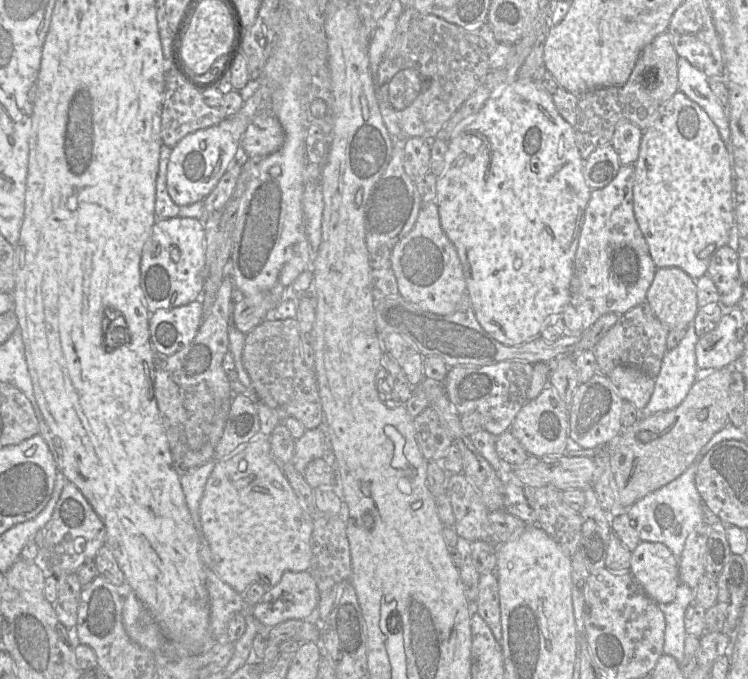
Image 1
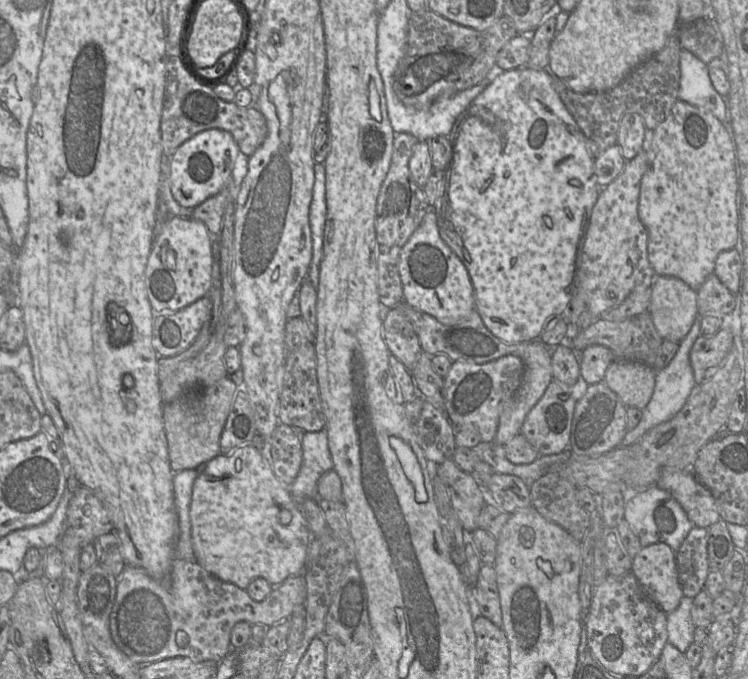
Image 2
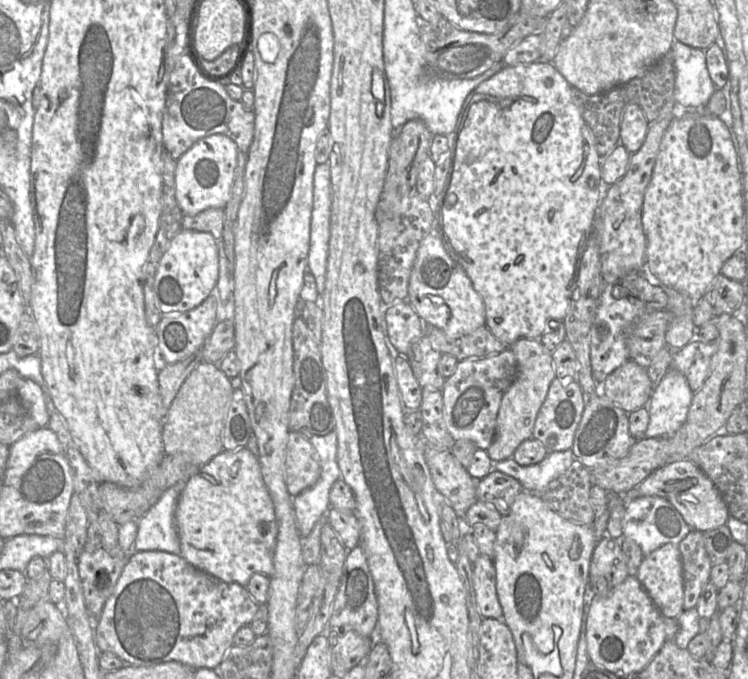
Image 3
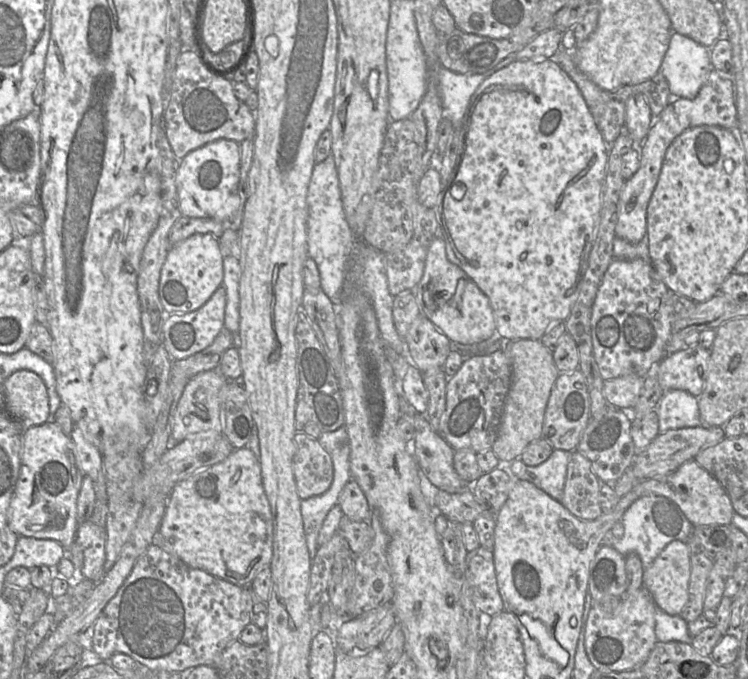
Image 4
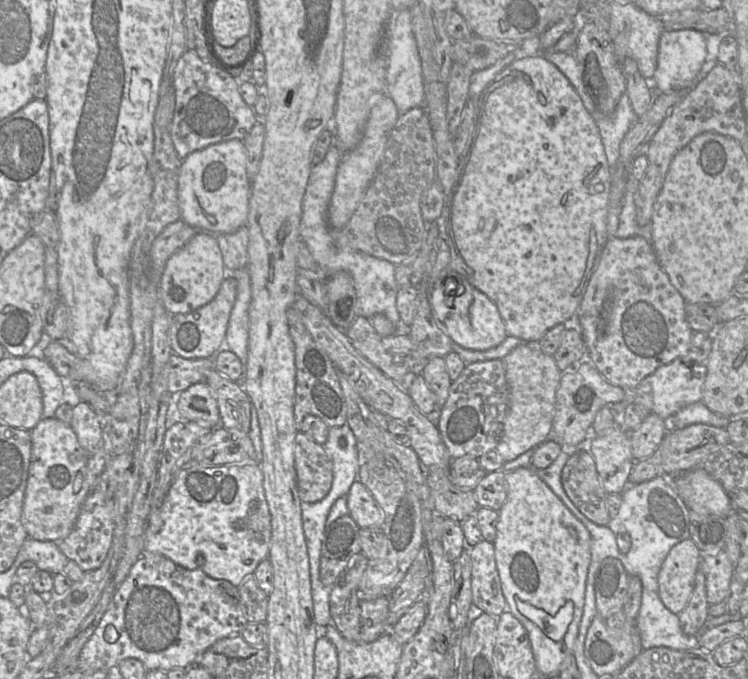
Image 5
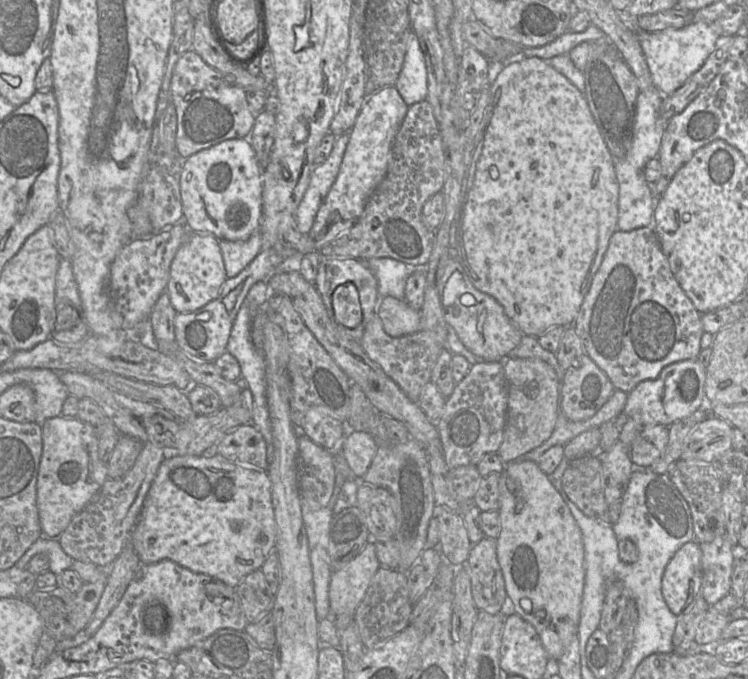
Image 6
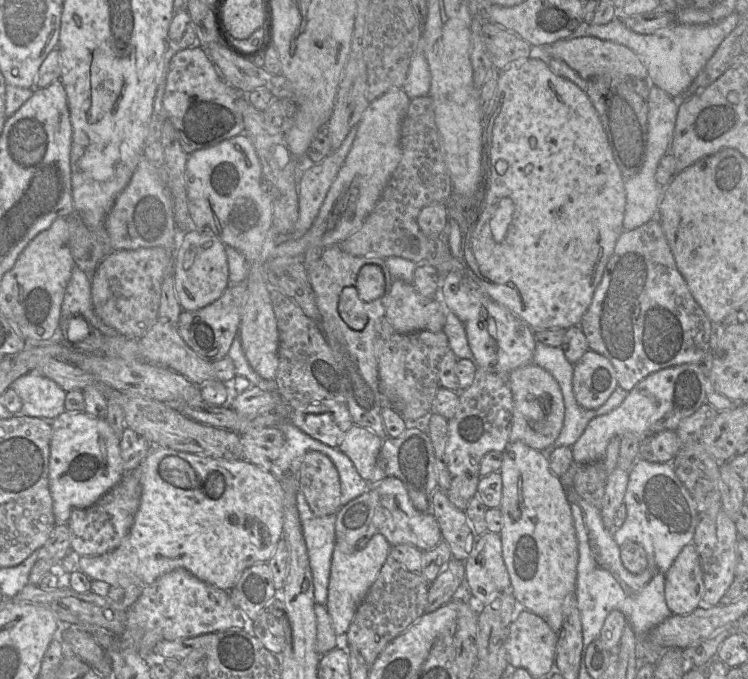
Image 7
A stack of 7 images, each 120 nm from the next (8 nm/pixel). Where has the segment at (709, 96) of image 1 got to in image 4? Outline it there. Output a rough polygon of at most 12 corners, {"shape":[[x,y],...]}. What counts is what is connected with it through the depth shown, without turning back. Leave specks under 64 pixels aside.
{"shape":[[671,34],[660,72],[672,95],[695,98],[708,48]]}

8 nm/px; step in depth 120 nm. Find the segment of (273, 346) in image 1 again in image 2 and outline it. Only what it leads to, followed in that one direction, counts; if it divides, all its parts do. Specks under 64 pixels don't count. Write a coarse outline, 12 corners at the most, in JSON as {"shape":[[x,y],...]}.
{"shape":[[300,317],[285,325],[278,420],[326,428],[314,341]]}

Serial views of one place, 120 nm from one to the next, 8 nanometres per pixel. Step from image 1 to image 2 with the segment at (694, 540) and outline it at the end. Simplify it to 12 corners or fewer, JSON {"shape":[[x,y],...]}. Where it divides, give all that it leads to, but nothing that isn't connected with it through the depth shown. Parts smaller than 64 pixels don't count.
{"shape":[[694,526],[676,552],[684,596],[705,588],[708,528]]}

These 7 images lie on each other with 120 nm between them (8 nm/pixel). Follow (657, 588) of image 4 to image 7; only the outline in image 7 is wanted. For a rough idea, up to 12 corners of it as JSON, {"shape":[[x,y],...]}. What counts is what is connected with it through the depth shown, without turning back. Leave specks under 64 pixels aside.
{"shape":[[685,545],[665,577],[672,615],[702,605],[697,550]]}

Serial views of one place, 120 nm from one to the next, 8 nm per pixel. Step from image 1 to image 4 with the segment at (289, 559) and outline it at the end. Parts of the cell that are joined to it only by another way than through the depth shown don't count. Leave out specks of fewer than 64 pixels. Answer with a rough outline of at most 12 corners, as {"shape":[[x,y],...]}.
{"shape":[[249,448],[176,484],[151,544],[250,587],[273,516]]}

